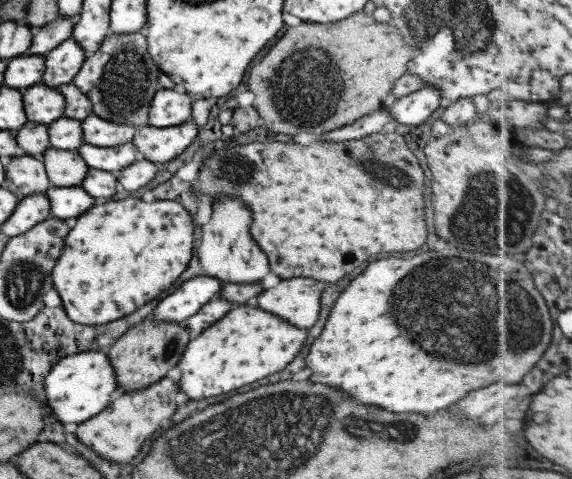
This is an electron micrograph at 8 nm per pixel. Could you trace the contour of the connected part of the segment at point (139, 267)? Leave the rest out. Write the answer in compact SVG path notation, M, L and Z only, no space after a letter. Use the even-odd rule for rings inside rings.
M126 197L88 207L68 229L62 253L50 273L52 287L58 293L64 314L76 324L106 324L134 312L158 292L166 290L184 272L194 255L194 249L190 248L194 241L192 232L187 210L172 200L143 202L140 198Z

